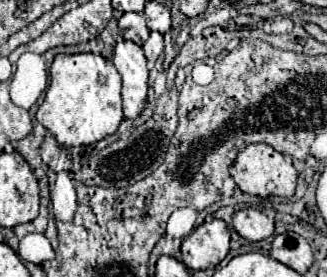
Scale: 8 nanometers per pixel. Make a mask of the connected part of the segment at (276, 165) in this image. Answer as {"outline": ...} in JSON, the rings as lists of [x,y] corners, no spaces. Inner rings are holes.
{"outline":[[[249,144],[237,156],[237,160],[231,164],[229,172],[235,180],[235,184],[247,194],[255,194],[255,196],[261,196],[261,198],[267,198],[267,196],[289,198],[289,196],[295,194],[295,184],[297,184],[295,166],[281,152],[271,148],[269,144]]]}

